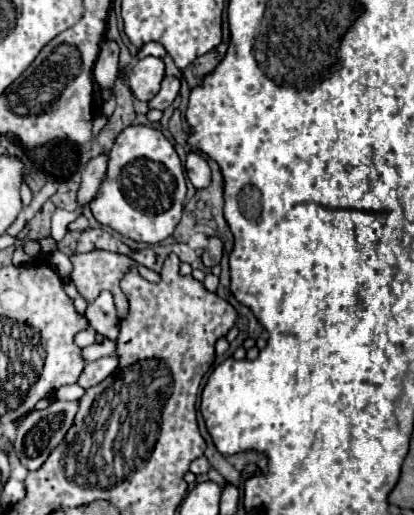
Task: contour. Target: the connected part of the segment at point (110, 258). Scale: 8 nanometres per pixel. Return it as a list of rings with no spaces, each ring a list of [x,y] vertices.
[[[93,250],[93,252],[87,252],[87,254],[73,254],[71,260],[73,260],[71,280],[75,282],[79,294],[81,294],[87,302],[91,302],[91,300],[97,298],[97,294],[99,294],[101,290],[109,290],[109,292],[113,294],[113,298],[115,298],[115,306],[117,306],[119,318],[123,318],[123,316],[127,314],[127,308],[129,308],[129,302],[127,302],[127,298],[125,298],[125,294],[123,294],[123,290],[121,290],[121,286],[119,286],[121,276],[125,276],[125,272],[129,272],[129,268],[137,268],[137,272],[139,272],[145,280],[149,280],[149,282],[157,282],[157,280],[159,280],[159,274],[157,274],[157,272],[153,272],[153,270],[149,270],[149,268],[133,262],[129,256],[115,254],[115,252]]]

